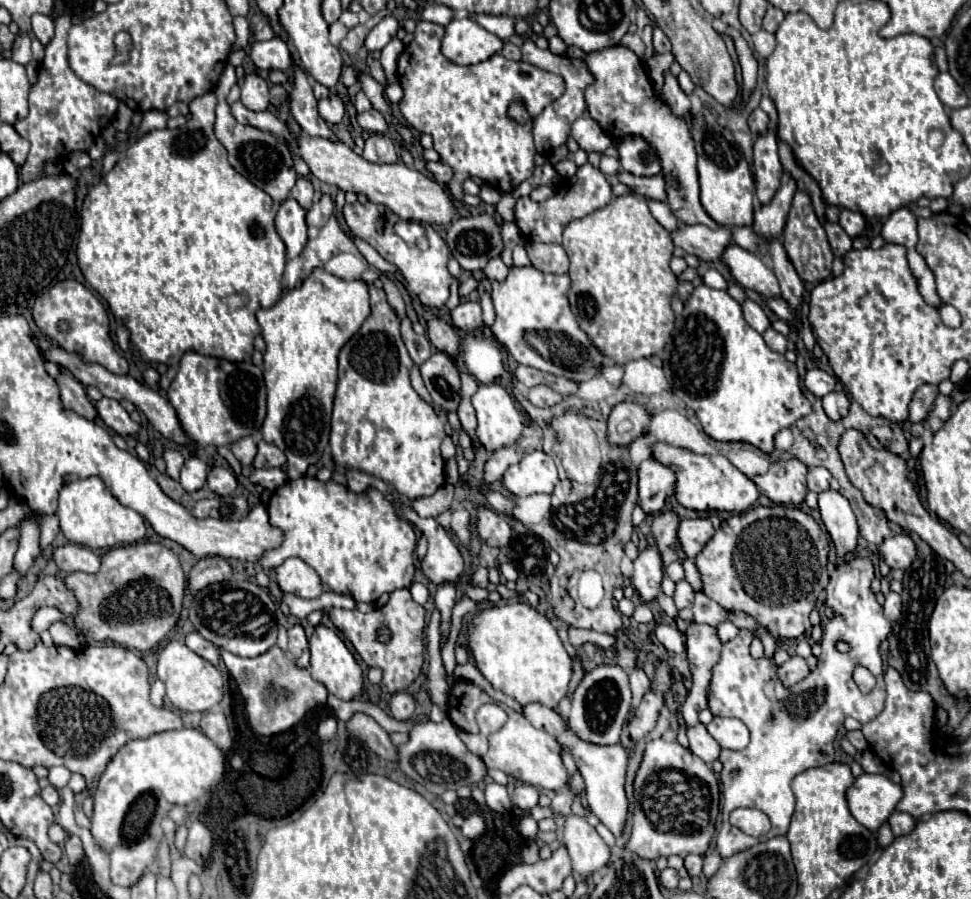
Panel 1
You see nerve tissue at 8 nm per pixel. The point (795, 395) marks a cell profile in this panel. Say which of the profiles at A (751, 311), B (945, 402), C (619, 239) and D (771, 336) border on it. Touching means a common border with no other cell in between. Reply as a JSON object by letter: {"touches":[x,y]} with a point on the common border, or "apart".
{"A":{"touches":[746,320]},"B":"apart","C":{"touches":[669,336]},"D":{"touches":[768,346]}}

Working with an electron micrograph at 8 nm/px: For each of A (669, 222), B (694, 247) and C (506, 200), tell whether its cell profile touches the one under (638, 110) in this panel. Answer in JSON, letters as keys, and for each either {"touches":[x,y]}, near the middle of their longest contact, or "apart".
{"A":{"touches":[672,212]},"B":{"touches":[701,223]},"C":"apart"}

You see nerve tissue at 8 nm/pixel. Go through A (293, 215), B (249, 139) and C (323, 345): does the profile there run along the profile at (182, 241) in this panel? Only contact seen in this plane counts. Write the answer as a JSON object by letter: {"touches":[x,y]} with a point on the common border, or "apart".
{"A":{"touches":[278,233]},"B":{"touches":[227,155]},"C":{"touches":[265,307]}}

